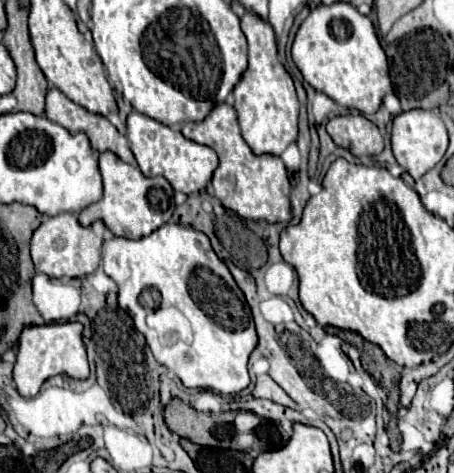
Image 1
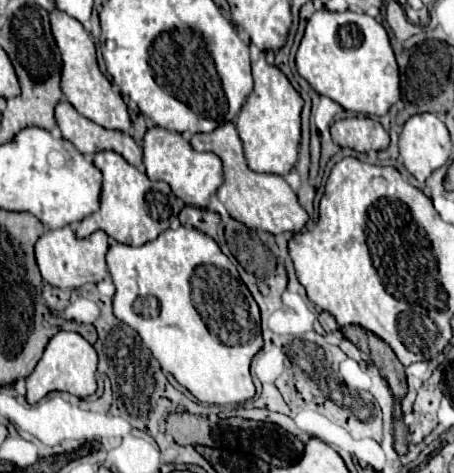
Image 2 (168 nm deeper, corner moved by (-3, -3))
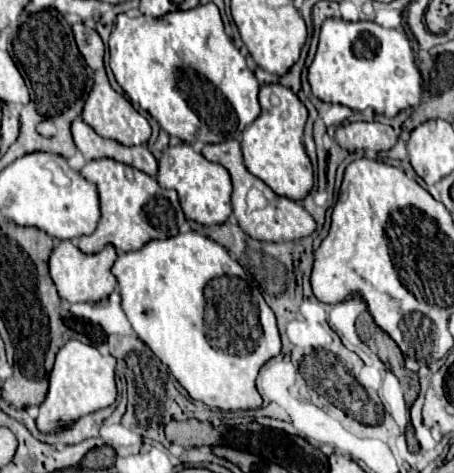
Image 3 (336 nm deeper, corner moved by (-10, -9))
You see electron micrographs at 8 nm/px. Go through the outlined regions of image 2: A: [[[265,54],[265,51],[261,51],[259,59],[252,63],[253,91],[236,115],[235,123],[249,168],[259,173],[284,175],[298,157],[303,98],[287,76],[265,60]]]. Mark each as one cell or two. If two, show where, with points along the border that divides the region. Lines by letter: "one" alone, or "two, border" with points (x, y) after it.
A: one

